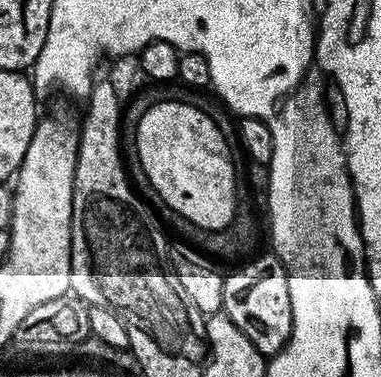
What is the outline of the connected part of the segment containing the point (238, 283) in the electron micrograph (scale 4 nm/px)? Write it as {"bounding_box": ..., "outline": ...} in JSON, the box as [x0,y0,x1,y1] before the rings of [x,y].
{"bounding_box":[221,252,292,356],"outline":[[[273,252],[262,254],[259,258],[251,257],[247,266],[239,268],[235,274],[227,273],[223,277],[224,300],[221,313],[227,314],[256,344],[256,348],[262,354],[273,356],[281,352],[288,344],[292,336],[292,296],[288,296],[288,274],[286,266],[280,261],[278,255]]]}

